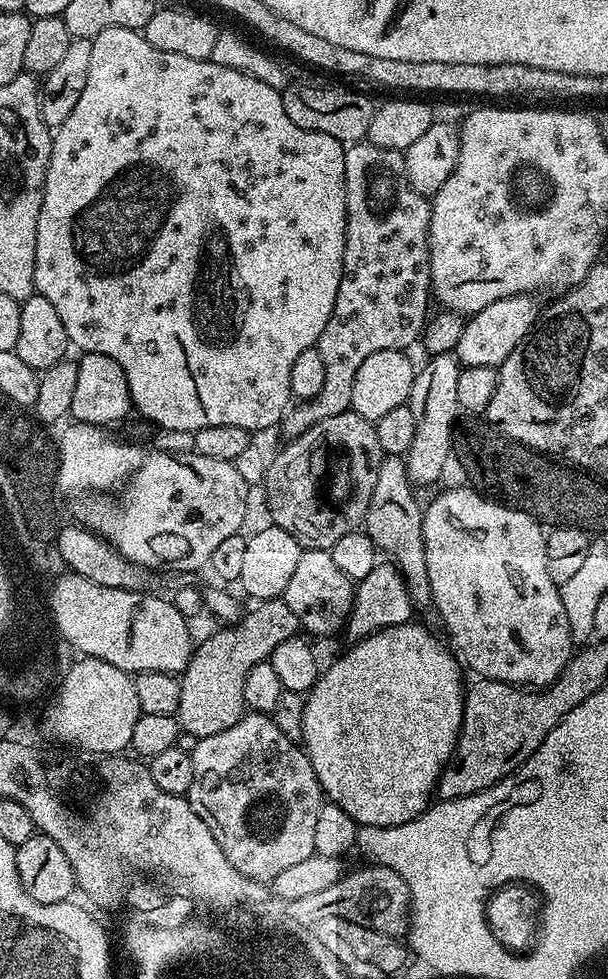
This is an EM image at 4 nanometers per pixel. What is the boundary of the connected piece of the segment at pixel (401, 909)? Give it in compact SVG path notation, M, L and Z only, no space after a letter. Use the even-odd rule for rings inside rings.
M369 863L364 867L368 868L345 871L338 882L334 882L334 886L326 886L326 890L319 894L310 894L304 898L300 902L301 907L314 912L322 910L320 916L323 920L342 918L358 926L366 926L366 930L378 930L378 934L403 937L412 919L412 899L406 882L397 872L381 864Z

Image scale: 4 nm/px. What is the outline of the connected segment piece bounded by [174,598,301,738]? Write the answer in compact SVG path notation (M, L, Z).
M283 598L274 600L261 600L255 606L243 613L240 619L234 624L217 627L217 632L213 636L208 636L204 641L195 645L190 662L180 676L180 697L178 706L174 713L176 720L180 723L181 733L192 735L192 738L209 736L210 734L222 734L222 730L230 730L244 715L244 699L242 698L242 686L246 683L246 674L258 662L268 660L272 655L274 646L286 642L292 636L301 631L298 618L290 606L286 606Z

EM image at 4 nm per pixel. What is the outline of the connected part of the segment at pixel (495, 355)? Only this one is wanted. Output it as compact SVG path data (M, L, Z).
M521 294L490 302L482 310L471 313L464 321L462 338L458 338L455 357L465 368L470 366L490 366L499 369L504 359L528 337L538 324L538 308L531 295Z

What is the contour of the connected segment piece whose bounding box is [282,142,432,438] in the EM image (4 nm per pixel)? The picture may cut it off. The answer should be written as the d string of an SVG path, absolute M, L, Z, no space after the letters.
M357 142L351 145L344 153L344 185L348 191L348 229L344 235L344 273L342 274L342 282L338 286L338 298L334 302L332 317L330 322L326 322L326 330L322 330L318 341L322 363L326 365L326 386L322 386L322 390L313 400L297 403L285 415L282 421L282 432L284 428L285 437L288 438L301 436L306 430L310 430L310 426L314 426L326 418L334 418L334 414L349 411L352 406L352 395L354 394L354 374L358 374L358 366L362 366L362 362L366 362L366 358L370 358L370 354L374 354L378 350L386 350L387 348L411 349L411 344L415 340L417 343L421 339L424 325L430 315L428 300L430 304L432 275L430 274L430 262L428 261L428 227L432 217L432 205L429 197L421 196L408 180L408 164L404 160L404 152L395 152L371 142Z

